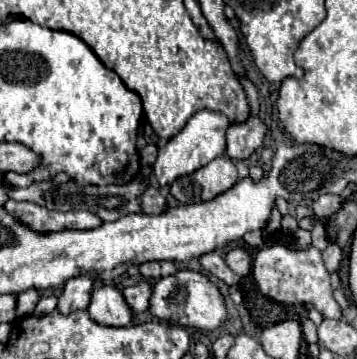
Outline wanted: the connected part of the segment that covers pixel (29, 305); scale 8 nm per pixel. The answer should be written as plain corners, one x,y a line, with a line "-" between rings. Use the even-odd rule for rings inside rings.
30,288
30,290
26,290
26,292
20,292
20,294
18,294
18,306
16,306
18,314
20,314
20,316
32,314
34,308
36,308
36,304
38,304
38,300
40,300
40,294
38,294
34,288

